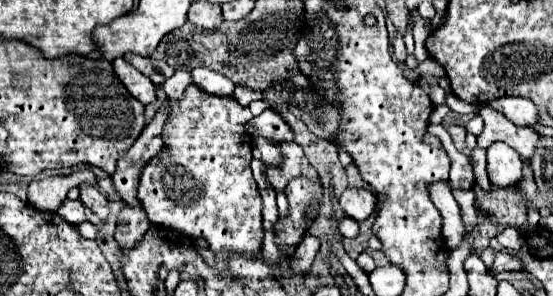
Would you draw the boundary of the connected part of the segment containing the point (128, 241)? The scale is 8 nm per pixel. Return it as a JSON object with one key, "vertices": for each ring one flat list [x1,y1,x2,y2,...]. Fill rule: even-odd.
{"vertices":[[123,206,123,210,119,212,117,230,115,230,117,246,123,250,131,250,135,244,141,242,149,226,151,222,141,206]]}

